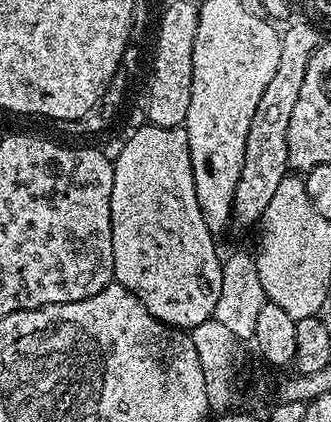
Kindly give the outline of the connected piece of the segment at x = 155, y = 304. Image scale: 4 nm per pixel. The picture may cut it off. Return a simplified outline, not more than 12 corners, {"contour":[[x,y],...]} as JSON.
{"contour":[[144,123],[111,195],[114,279],[212,319],[223,266],[187,129]]}

